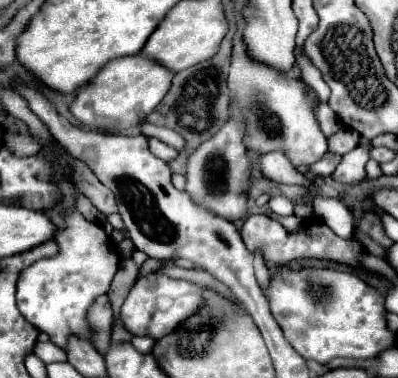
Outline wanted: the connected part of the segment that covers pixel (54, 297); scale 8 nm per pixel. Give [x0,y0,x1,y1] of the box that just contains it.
[16,209,120,347]

